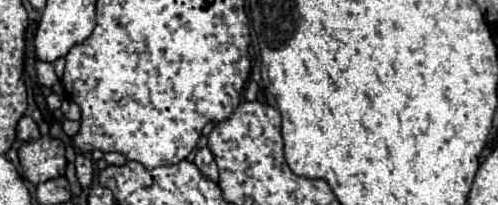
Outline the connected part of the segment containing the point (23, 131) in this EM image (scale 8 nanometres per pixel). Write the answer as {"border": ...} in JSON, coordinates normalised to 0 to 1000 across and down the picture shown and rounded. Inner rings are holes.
{"border":[[[60,566],[40,576],[32,644],[36,644],[36,673],[48,683],[48,693],[52,693],[52,683],[76,683],[76,673],[84,663],[80,634],[76,634],[76,615],[72,615],[72,595],[68,595]]]}

